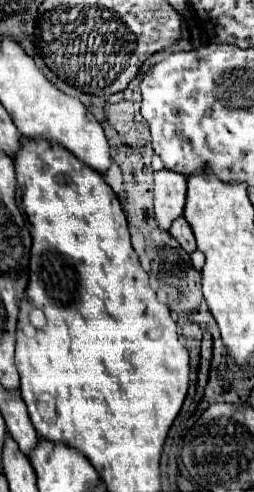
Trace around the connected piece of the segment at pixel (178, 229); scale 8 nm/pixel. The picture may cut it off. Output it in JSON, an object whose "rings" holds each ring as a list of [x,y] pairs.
{"rings":[[[179,216],[177,220],[173,220],[173,224],[171,224],[171,228],[169,228],[169,234],[181,244],[181,248],[185,250],[185,252],[193,252],[195,250],[195,236],[193,236],[193,230],[191,230],[191,226],[189,226],[189,222],[183,218],[183,216]]]}

